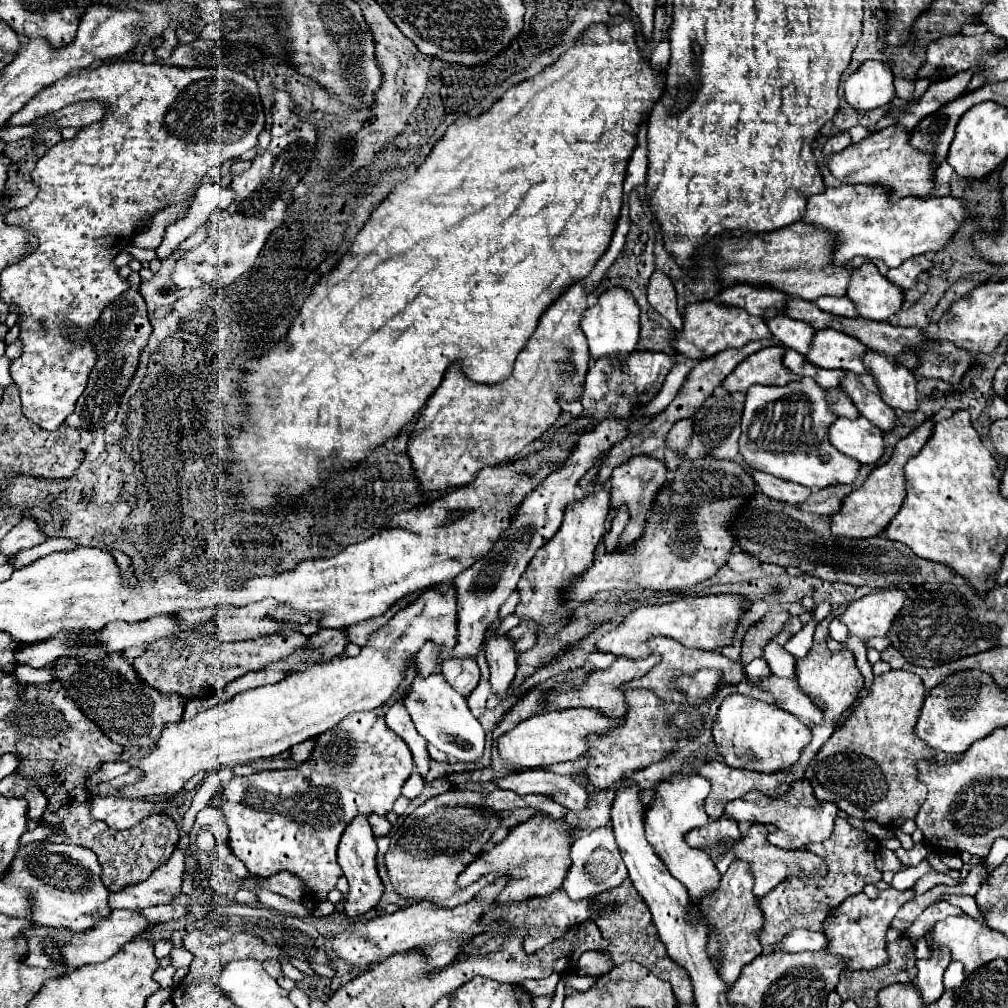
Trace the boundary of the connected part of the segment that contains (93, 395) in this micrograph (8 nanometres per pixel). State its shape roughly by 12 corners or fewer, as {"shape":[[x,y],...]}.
{"shape":[[139,273],[91,329],[69,341],[91,343],[97,363],[73,429],[115,421],[137,371],[151,323]]}

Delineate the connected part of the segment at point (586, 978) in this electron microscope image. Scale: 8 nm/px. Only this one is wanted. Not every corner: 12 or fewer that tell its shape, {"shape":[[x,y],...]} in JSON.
{"shape":[[573,975],[567,987],[577,991],[589,991],[597,983],[591,975]]}

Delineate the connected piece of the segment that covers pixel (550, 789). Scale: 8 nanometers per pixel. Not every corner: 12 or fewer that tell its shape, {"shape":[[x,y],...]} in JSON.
{"shape":[[529,769],[493,781],[517,793],[543,793],[571,811],[589,807],[589,793],[571,775]]}

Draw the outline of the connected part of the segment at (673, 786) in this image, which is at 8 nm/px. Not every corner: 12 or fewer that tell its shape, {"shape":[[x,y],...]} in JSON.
{"shape":[[695,757],[657,781],[645,835],[671,875],[699,901],[721,879],[685,831],[709,823],[711,783]]}

